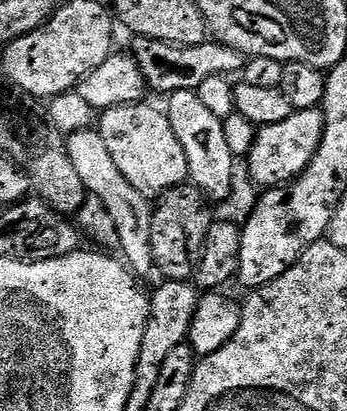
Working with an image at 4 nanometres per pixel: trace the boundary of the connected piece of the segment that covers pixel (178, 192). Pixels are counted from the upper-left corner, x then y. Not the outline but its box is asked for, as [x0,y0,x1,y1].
[151,183,213,281]

